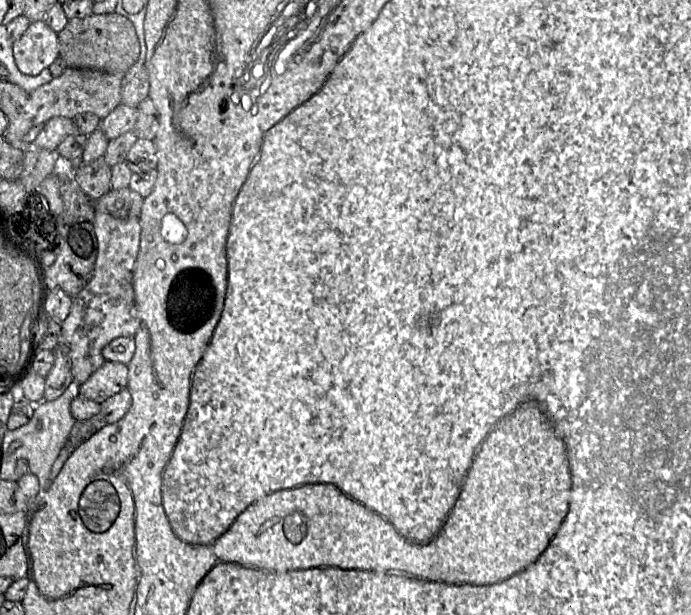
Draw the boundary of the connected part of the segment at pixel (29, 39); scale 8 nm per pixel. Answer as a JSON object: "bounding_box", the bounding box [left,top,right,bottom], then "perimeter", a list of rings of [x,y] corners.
{"bounding_box":[12,20,59,76],"perimeter":[[[43,20],[31,22],[12,47],[16,66],[29,76],[37,76],[59,57],[57,33]]]}

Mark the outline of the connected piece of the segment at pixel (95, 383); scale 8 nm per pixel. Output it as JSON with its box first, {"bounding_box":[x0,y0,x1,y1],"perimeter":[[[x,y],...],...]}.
{"bounding_box":[78,361,128,404],"perimeter":[[[106,361],[79,387],[78,396],[101,404],[127,387],[128,367],[120,362]]]}

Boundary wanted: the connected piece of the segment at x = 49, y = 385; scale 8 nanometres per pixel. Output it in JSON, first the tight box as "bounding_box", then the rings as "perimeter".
{"bounding_box":[43,342,73,401],"perimeter":[[[59,342],[52,351],[55,360],[52,368],[45,377],[43,396],[45,401],[57,399],[73,381],[69,347],[67,344]]]}

